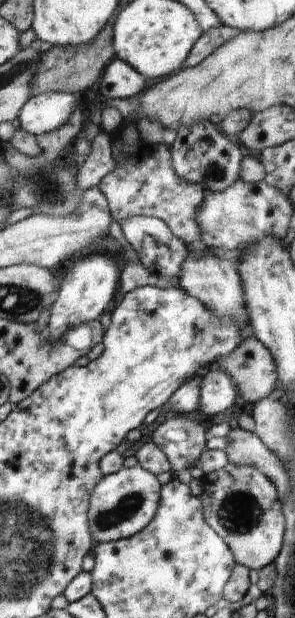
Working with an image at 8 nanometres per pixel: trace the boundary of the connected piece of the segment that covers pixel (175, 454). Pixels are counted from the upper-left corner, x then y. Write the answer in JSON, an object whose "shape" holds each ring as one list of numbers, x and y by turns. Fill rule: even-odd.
{"shape":[[176,413,174,418,168,418,156,428,152,441,166,454,171,471,178,474,198,465,202,450,206,448,207,434,202,423]]}

